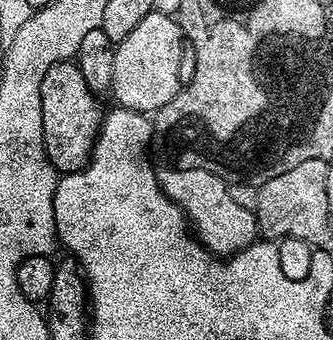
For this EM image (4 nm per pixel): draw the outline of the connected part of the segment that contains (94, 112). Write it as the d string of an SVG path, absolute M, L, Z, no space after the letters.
M63 60L46 70L46 78L42 78L42 134L44 149L57 173L76 172L91 160L102 119L102 107L96 100L97 93L72 60Z

